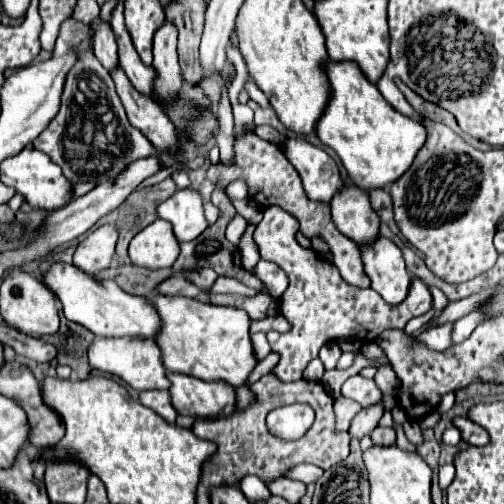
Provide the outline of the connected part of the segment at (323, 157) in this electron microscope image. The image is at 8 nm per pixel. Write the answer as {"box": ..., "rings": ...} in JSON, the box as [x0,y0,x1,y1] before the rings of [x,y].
{"box":[283,138,343,204],"rings":[[[287,138],[283,152],[299,172],[309,200],[329,204],[331,198],[343,188],[339,168],[325,150],[305,142],[303,138]]]}

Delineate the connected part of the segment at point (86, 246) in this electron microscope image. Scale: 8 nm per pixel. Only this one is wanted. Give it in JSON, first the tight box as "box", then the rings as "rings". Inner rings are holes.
{"box":[73,226,117,274],"rings":[[[101,226],[89,234],[73,254],[73,266],[85,274],[97,274],[109,268],[117,242],[117,230],[113,226]]]}

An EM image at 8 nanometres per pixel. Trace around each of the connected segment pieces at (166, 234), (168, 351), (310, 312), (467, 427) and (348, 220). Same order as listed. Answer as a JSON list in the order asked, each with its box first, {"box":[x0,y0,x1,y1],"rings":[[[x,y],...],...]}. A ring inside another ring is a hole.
[{"box":[129,218,179,270],"rings":[[[161,218],[143,228],[129,244],[131,264],[141,268],[149,270],[171,268],[177,256],[179,256],[179,242],[171,232],[171,224]]]},{"box":[151,296,259,388],"rings":[[[151,296],[153,306],[165,320],[165,332],[157,336],[167,372],[181,372],[207,382],[225,382],[233,388],[247,386],[249,374],[259,364],[249,340],[249,316],[245,310],[213,306],[207,300],[183,296]]]},{"box":[253,206,433,382],"rings":[[[269,206],[263,212],[263,220],[257,224],[253,240],[259,246],[261,258],[275,262],[289,276],[289,288],[279,298],[279,314],[287,318],[291,328],[287,332],[267,332],[267,340],[273,352],[279,352],[281,360],[273,372],[285,382],[301,380],[305,366],[317,358],[319,348],[331,340],[355,338],[361,342],[375,342],[381,332],[391,328],[403,328],[411,318],[421,316],[433,308],[429,288],[421,280],[413,280],[409,296],[399,306],[389,306],[373,288],[357,288],[347,284],[337,266],[325,264],[315,250],[305,250],[295,240],[299,222],[285,210]]]},{"box":[455,418,489,446],"rings":[[[455,418],[455,426],[461,430],[463,440],[473,446],[485,446],[489,442],[487,430],[481,428],[481,426],[475,426],[475,422],[471,422],[471,420]]]},{"box":[331,186,379,246],"rings":[[[357,186],[343,188],[341,196],[333,198],[331,216],[335,226],[359,246],[379,238],[379,216],[371,208],[367,192]]]}]

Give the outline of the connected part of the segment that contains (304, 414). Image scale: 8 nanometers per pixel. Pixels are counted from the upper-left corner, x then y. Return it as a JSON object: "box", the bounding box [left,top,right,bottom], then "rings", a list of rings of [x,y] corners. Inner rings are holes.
{"box":[267,404,315,442],"rings":[[[289,404],[267,414],[267,428],[273,436],[293,442],[307,434],[313,420],[315,412],[309,404]]]}

